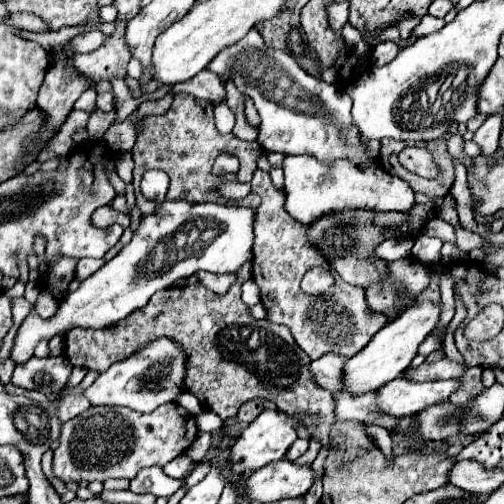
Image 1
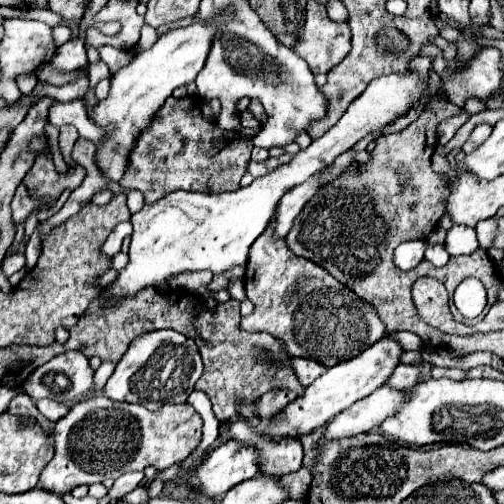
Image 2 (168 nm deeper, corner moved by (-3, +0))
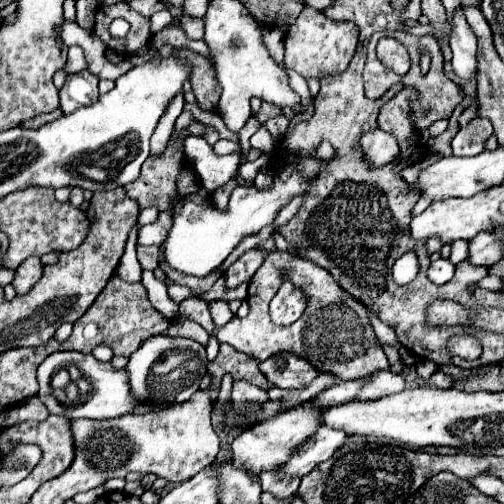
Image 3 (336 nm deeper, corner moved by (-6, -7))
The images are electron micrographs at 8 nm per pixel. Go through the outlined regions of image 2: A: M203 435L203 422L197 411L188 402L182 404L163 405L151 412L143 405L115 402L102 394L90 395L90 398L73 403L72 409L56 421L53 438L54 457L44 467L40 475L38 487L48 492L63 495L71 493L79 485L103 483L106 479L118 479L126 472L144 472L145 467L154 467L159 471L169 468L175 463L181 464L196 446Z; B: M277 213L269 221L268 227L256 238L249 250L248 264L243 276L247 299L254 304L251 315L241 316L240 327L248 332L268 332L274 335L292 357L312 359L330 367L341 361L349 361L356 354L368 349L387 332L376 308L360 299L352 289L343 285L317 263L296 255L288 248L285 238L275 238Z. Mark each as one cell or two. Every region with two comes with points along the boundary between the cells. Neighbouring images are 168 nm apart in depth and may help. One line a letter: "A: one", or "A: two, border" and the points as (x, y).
A: one
B: one

